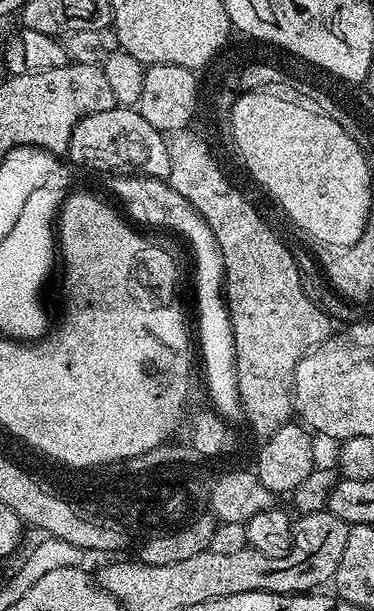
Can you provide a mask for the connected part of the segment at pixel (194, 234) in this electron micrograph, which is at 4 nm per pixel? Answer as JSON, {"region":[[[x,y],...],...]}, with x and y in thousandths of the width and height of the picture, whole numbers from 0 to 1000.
{"region":[[[316,285],[302,290],[305,295],[294,301],[299,313],[316,319],[313,332],[332,342],[334,352],[350,362],[366,363],[372,368],[401,367],[412,360],[412,347],[422,347],[422,354],[433,358],[433,367],[444,373],[457,373],[457,381],[479,380],[487,386],[508,391],[508,406],[519,411],[519,478],[529,483],[529,550],[524,543],[524,556],[540,561],[535,565],[535,596],[545,604],[545,635],[556,643],[561,640],[561,655],[570,673],[604,691],[618,687],[650,686],[647,660],[642,658],[642,638],[636,637],[636,620],[631,619],[631,573],[626,571],[626,542],[620,540],[620,527],[615,525],[615,506],[604,502],[604,488],[599,483],[599,429],[594,427],[594,411],[578,396],[578,390],[567,383],[567,376],[540,360],[540,352],[527,347],[513,336],[481,318],[471,318],[471,311],[444,295],[420,295],[414,288],[372,288],[366,285]]]}

